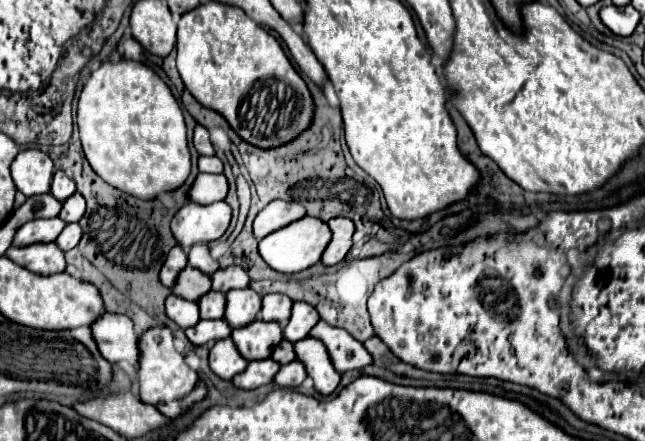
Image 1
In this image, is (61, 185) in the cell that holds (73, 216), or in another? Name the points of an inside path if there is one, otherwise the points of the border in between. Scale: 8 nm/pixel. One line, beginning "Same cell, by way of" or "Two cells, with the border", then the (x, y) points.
Two cells, with the border (62, 203), (65, 202), (68, 198), (70, 198), (70, 196), (72, 196), (72, 194), (74, 194), (74, 192), (77, 191)

